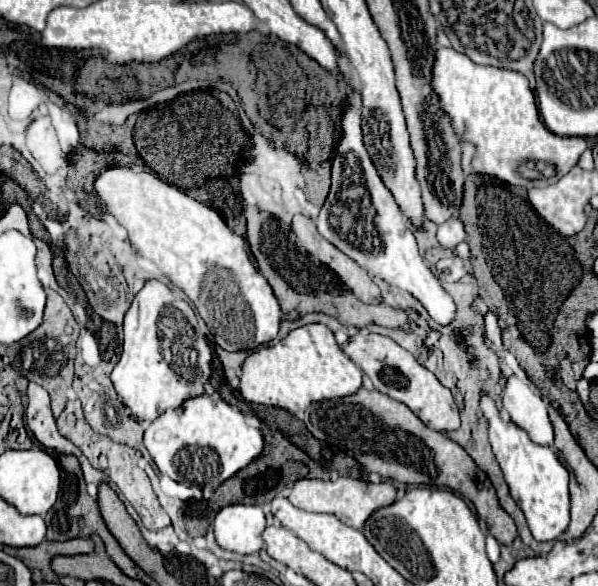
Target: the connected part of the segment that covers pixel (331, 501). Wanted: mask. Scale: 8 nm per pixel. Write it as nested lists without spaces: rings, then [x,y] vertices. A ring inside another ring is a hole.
[[[340,477],[336,481],[302,479],[302,481],[294,483],[288,499],[292,505],[296,505],[300,509],[314,511],[314,513],[330,513],[330,515],[336,515],[342,523],[346,523],[354,529],[362,529],[374,511],[378,511],[380,507],[392,505],[396,501],[396,487],[388,481],[366,483],[362,479],[352,479],[352,477]]]

